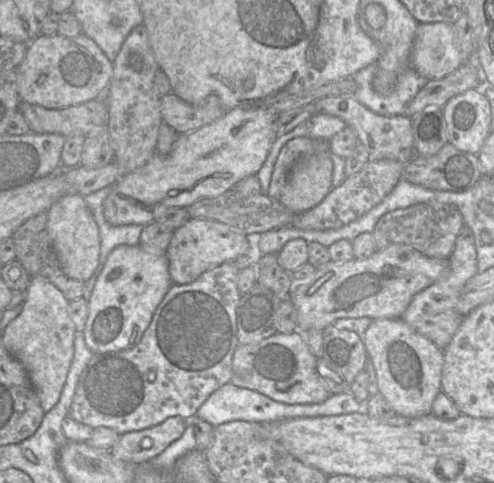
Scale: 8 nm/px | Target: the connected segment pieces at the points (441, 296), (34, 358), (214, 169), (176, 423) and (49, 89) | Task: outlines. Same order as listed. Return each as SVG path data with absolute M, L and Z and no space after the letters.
M463 225L456 239L454 250L448 258L445 274L413 297L401 319L415 332L425 336L438 348L444 350L465 318L458 312L458 303L463 287L477 273L477 253L473 232L468 226Z
M31 276L22 312L2 331L2 345L26 369L45 413L58 402L73 358L77 330L69 315L69 303L49 280Z
M233 108L214 122L188 133L179 134L168 154L156 154L142 167L123 175L103 203L103 213L112 225L148 225L168 208L185 207L205 199L214 198L232 189L240 180L256 175L265 162L277 138L277 114L266 108Z
M179 416L167 418L162 423L120 434L110 449L111 454L128 464L141 466L163 452L184 433L186 420Z
M85 34L76 37L38 35L27 44L27 52L17 68L20 101L57 109L101 98L111 80L113 63Z

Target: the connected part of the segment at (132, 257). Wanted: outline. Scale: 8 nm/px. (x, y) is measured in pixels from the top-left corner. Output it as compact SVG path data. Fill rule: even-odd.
M123 244L114 248L88 300L88 318L83 330L87 347L93 353L134 347L141 340L156 308L172 284L166 254L150 254L139 245Z

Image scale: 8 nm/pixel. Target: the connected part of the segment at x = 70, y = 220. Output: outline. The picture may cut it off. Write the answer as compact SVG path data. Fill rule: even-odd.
M68 193L47 211L47 228L63 272L70 278L87 281L99 264L100 236L93 214L78 193Z

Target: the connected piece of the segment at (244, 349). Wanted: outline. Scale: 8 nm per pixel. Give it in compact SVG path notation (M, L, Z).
M276 333L258 343L237 346L232 359L230 383L286 404L322 403L331 393L317 374L316 361L303 333Z

